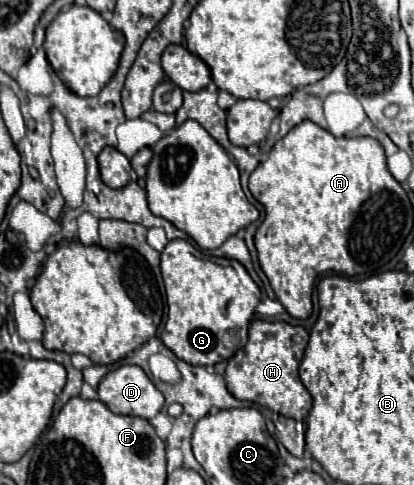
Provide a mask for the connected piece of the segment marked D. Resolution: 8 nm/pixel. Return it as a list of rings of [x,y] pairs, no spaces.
[[[120,365],[104,375],[98,385],[98,397],[110,411],[142,419],[152,419],[164,405],[164,395],[138,365]]]

